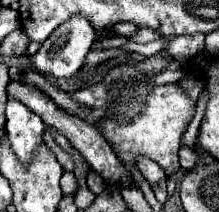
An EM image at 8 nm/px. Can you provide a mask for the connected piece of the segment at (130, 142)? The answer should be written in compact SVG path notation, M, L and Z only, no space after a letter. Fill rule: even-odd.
M163 84L155 86L151 94L145 98L145 108L137 116L137 120L119 126L103 118L99 128L107 138L107 142L117 150L127 170L131 170L127 162L135 162L135 154L145 154L151 160L155 160L165 170L167 176L171 176L173 172L179 170L177 152L181 148L181 136L185 134L189 122L193 120L193 114L195 114L195 100L189 94L185 94L185 90L179 84Z

